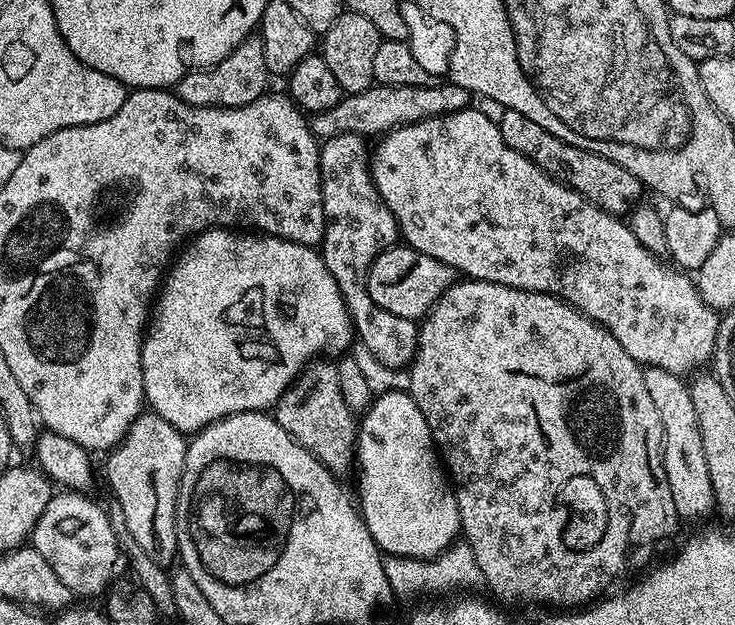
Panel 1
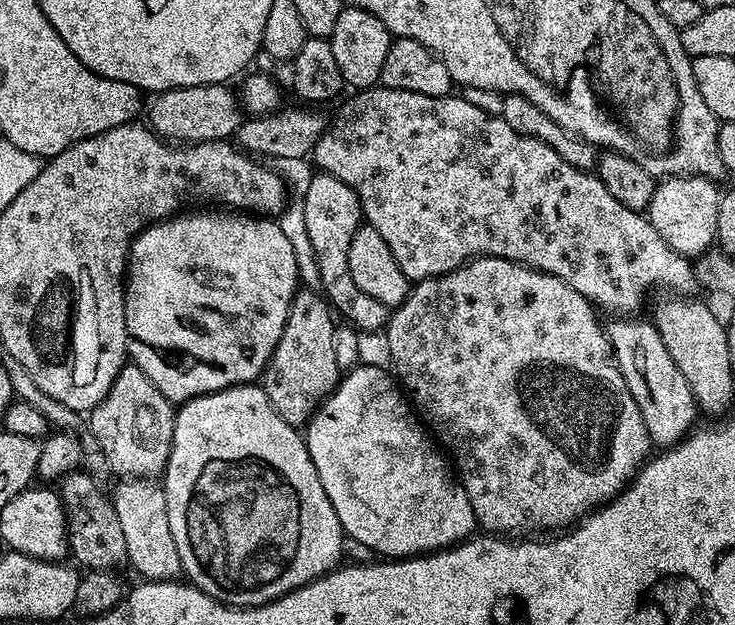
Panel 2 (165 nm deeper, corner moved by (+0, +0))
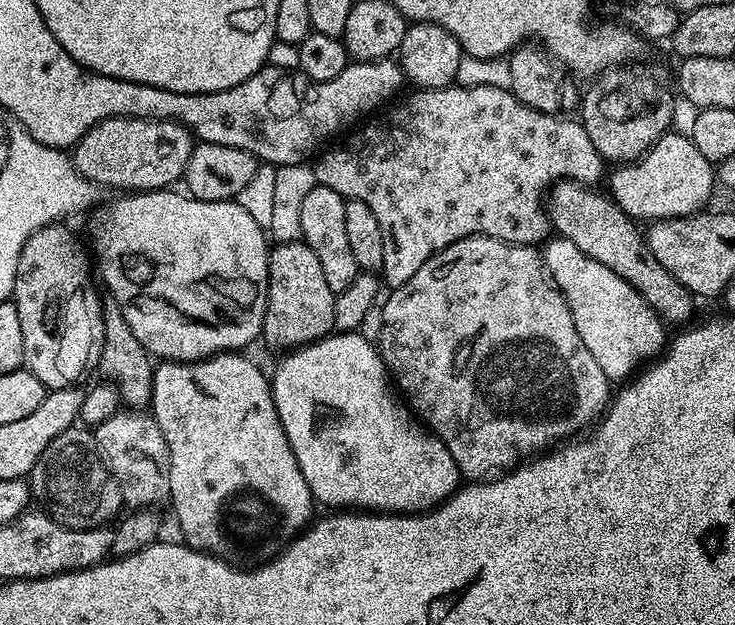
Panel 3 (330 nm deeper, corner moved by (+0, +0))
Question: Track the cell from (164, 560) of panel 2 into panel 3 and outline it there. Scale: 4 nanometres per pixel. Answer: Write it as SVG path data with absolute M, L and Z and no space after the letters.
M121 410L95 425L96 449L118 482L129 509L155 509L170 497L170 450L155 416L144 410Z

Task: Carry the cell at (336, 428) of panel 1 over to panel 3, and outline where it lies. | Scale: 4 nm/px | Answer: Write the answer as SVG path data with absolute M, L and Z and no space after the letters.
M300 240L277 243L268 254L268 309L264 315L263 343L280 350L295 350L306 344L312 344L334 331L334 302L336 293L330 290L326 278L322 275L322 266L314 250Z

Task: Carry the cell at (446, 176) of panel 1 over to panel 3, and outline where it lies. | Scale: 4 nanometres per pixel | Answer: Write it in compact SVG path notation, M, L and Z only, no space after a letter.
M488 85L425 88L413 93L364 122L369 124L361 123L352 130L357 132L349 131L336 142L341 144L325 147L319 153L320 161L314 164L319 187L334 190L345 200L366 202L378 218L382 229L382 280L389 289L410 282L418 266L468 236L492 236L507 244L543 245L550 236L545 200L552 185L560 180L577 180L596 186L603 176L605 179L606 162L594 150L594 142L590 142L590 134L586 134L579 119L539 112L526 106L512 91Z

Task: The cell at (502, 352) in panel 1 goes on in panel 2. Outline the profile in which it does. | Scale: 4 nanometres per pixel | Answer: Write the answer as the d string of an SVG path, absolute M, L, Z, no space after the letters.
M478 256L453 272L419 281L400 307L389 315L386 331L390 342L391 371L431 435L447 449L450 456L452 451L451 459L458 479L470 498L470 506L474 506L476 523L485 533L540 534L543 528L567 529L620 495L649 459L654 445L648 436L646 422L642 422L638 402L634 402L634 394L630 394L626 378L622 378L616 364L605 325L600 325L596 315L597 309L582 294L578 294L578 290L566 286L566 282L557 276L497 256Z

